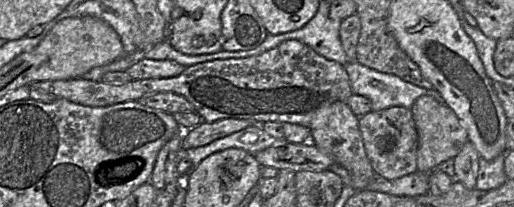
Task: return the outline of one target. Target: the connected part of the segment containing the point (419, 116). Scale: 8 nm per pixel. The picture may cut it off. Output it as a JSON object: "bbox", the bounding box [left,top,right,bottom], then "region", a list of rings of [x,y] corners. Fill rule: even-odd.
{"bbox":[411,96,468,172],"region":[[[432,96],[418,97],[411,107],[411,112],[418,133],[417,172],[433,171],[443,161],[454,159],[468,141],[467,131],[455,112]]]}

